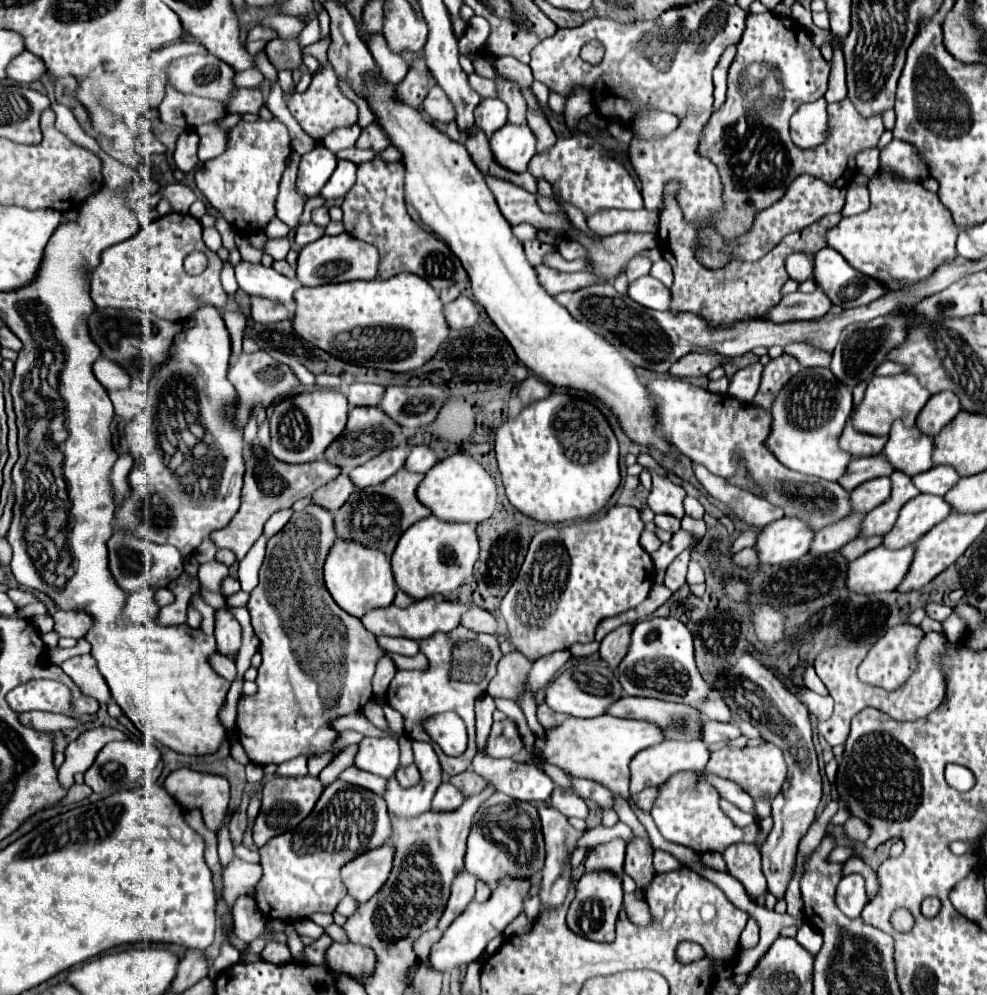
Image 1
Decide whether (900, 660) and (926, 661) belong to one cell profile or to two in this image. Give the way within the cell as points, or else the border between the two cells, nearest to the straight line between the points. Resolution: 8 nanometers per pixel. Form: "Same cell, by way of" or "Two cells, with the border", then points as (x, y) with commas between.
Two cells, with the border (868, 683), (886, 690), (895, 690), (901, 687), (916, 669), (917, 662), (914, 654), (921, 639), (926, 635)

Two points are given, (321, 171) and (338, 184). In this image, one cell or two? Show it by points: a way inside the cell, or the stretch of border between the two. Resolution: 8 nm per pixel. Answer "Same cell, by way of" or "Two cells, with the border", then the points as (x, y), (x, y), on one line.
Two cells, with the border (320, 196), (321, 189), (329, 182), (331, 175), (335, 172), (338, 160)

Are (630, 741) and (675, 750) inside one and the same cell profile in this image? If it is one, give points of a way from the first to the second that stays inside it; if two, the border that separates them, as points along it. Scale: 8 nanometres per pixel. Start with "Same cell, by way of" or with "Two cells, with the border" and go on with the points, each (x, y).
Two cells, with the border (632, 794), (629, 791), (631, 761), (641, 751), (666, 740)

